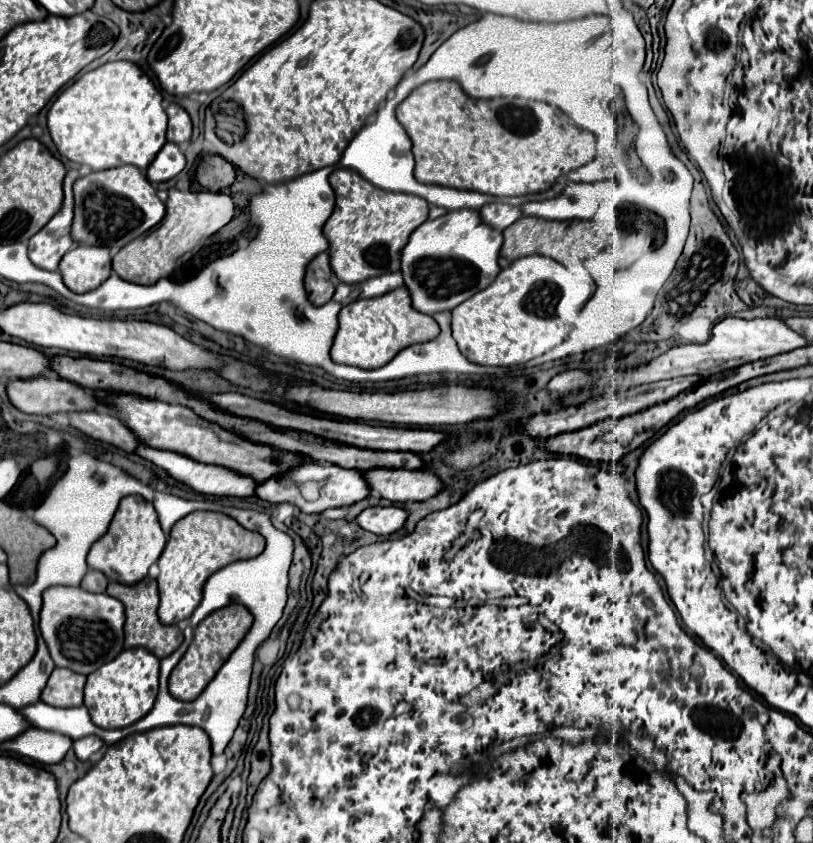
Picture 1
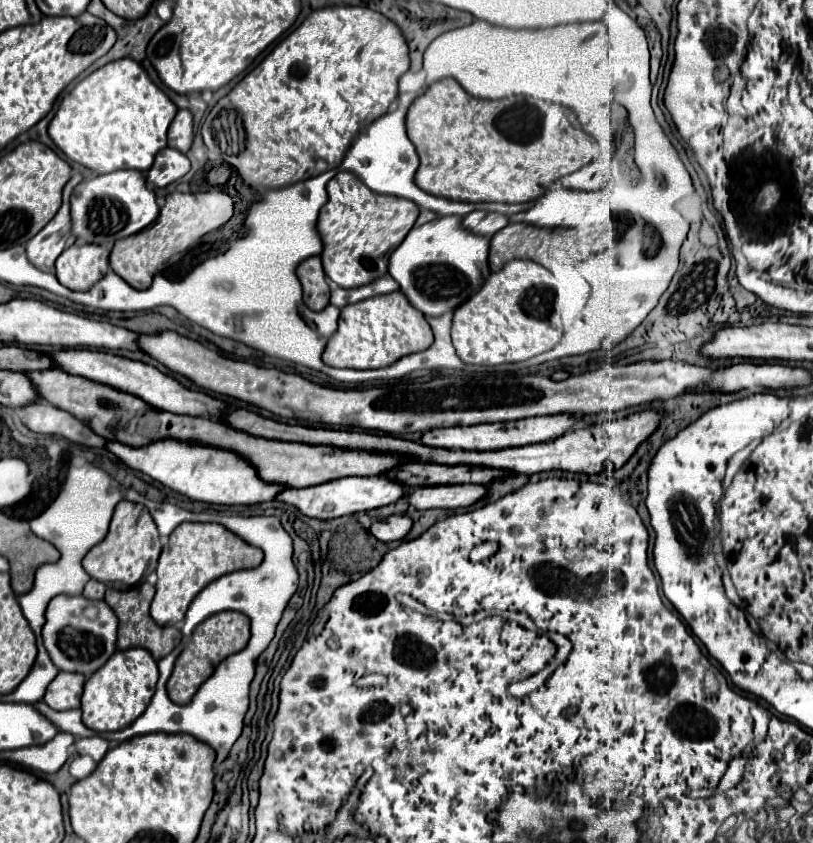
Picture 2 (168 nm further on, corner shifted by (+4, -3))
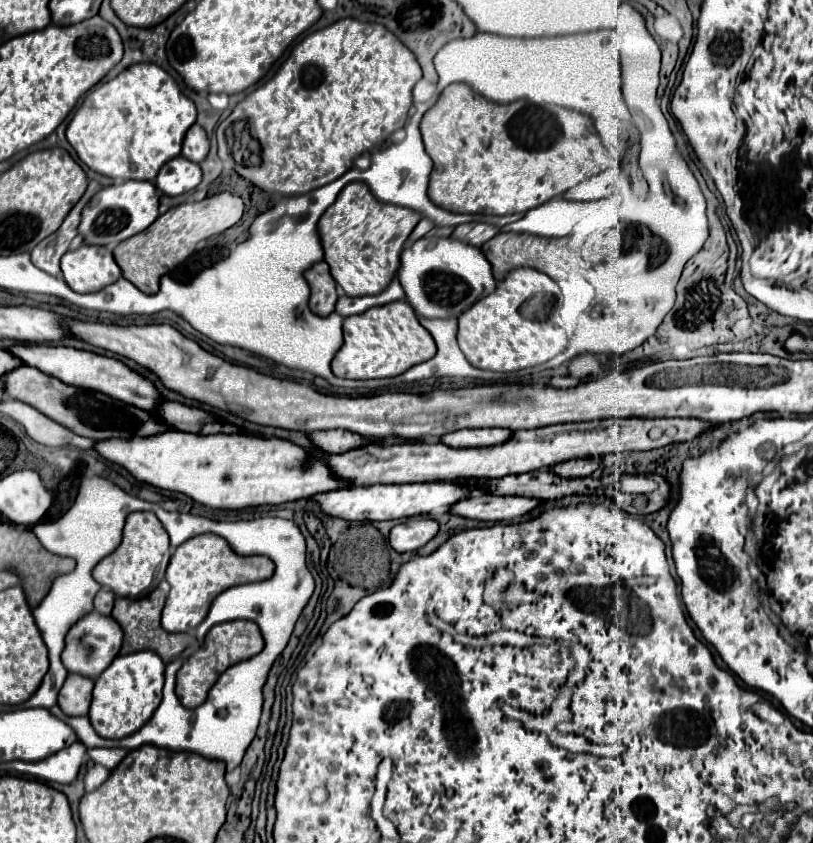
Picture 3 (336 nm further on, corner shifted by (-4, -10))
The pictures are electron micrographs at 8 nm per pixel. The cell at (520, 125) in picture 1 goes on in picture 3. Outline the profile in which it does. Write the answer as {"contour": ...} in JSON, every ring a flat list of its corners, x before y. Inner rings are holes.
{"contour":[[467,84,447,86,433,108,421,120,421,136,433,160,429,198,451,212,471,214,517,214,563,194,571,186,611,166,611,156,599,136,589,130,589,116,561,106,535,106,527,100,495,104,473,92]]}

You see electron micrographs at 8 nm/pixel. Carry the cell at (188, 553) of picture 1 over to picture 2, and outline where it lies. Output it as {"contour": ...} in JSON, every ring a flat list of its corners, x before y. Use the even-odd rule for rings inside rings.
{"contour":[[183,523,171,535,161,551,157,565,157,593,151,603,151,617,159,625,175,625,185,619,189,603,211,581,241,569,253,569,263,561,263,551,247,545,229,529,217,523]]}

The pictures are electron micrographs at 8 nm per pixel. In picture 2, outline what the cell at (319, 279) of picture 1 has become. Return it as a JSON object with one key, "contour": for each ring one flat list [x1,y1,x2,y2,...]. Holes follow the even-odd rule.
{"contour":[[309,257,297,267,297,277,303,285,303,301,311,311,321,311,329,305,329,285,321,259]]}

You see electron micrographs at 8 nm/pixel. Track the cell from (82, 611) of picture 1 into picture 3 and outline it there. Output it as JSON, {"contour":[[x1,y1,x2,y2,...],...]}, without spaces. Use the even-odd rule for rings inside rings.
{"contour":[[91,612,85,618,81,618,81,622,73,624,73,628,69,628,65,636,65,648,61,660,63,666,69,670,69,674,81,674,95,680,99,678,99,674,103,674,109,668,115,654,119,654,121,644,123,644,121,626,117,626,117,622,111,616,99,616]]}

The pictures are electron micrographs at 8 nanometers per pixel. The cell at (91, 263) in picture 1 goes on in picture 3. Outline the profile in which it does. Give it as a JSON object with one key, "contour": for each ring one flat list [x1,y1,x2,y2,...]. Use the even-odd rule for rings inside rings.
{"contour":[[81,246,61,258,65,282,75,292,97,292,121,278,113,254,105,246]]}

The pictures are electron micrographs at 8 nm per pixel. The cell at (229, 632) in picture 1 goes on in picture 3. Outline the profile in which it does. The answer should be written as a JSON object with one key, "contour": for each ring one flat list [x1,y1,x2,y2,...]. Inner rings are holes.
{"contour":[[231,620,225,624,217,624,213,626,207,636,203,646,181,666,181,670,177,672,177,698,185,708,195,708,201,706,207,698,207,692,211,690,211,686,217,682,217,678,233,664,243,662,247,658,253,658,255,654,259,654,263,650,263,638,261,632,257,628,257,624,253,624,251,620]]}

